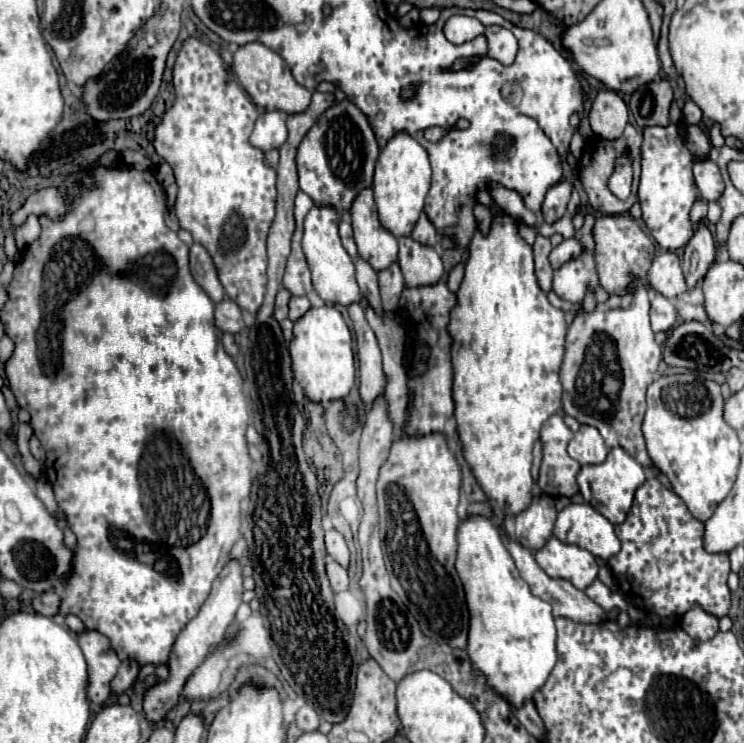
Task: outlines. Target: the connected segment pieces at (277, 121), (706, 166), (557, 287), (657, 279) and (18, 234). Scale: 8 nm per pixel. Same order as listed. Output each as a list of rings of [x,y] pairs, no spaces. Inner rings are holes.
[[[263,112],[257,122],[255,130],[251,134],[251,144],[263,152],[281,148],[281,144],[287,140],[287,128],[285,128],[285,114],[275,112]]]
[[[709,158],[695,160],[693,176],[695,176],[695,184],[699,188],[699,196],[703,200],[707,200],[707,202],[719,200],[721,192],[725,190],[725,184],[723,184],[723,178],[721,178],[717,164],[713,164]]]
[[[583,250],[577,258],[565,262],[553,274],[553,290],[559,298],[569,302],[583,302],[585,292],[599,286],[597,268],[595,268],[595,254],[593,250]]]
[[[661,252],[655,256],[649,268],[649,284],[665,298],[675,298],[687,290],[681,260],[675,252]]]
[[[30,215],[23,225],[15,230],[15,240],[17,240],[17,248],[23,250],[27,248],[31,242],[34,242],[41,234],[41,225],[39,218],[35,215]]]

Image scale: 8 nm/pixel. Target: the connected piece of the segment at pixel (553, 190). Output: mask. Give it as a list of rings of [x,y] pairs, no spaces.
[[[573,178],[561,180],[561,182],[557,182],[555,186],[551,186],[547,190],[545,200],[543,200],[543,206],[541,206],[541,214],[543,214],[543,220],[547,224],[557,222],[565,214],[567,202],[569,202],[569,196],[571,196],[571,190],[573,190]]]

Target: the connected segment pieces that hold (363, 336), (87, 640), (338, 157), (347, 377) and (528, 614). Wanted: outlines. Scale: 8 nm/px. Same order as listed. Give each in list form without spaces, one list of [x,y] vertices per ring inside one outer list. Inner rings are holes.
[[[359,304],[349,306],[349,318],[353,322],[357,338],[357,360],[359,360],[359,392],[365,404],[373,402],[385,390],[385,372],[381,366],[381,350],[375,332],[365,320],[365,312]]]
[[[95,630],[81,634],[77,640],[79,640],[79,646],[87,660],[87,674],[89,674],[87,676],[89,678],[87,698],[93,704],[105,704],[111,696],[109,684],[111,684],[113,676],[117,674],[119,658],[117,658],[115,650],[111,648],[109,640]]]
[[[349,100],[335,102],[319,116],[301,140],[301,148],[297,148],[295,162],[299,188],[313,200],[315,206],[331,206],[343,214],[351,208],[359,192],[371,186],[377,156],[379,146],[365,114]]]
[[[335,306],[311,308],[301,320],[297,320],[289,352],[293,360],[293,376],[311,402],[321,404],[325,400],[341,400],[351,392],[355,384],[351,332]]]
[[[473,516],[461,520],[457,534],[457,574],[465,588],[467,608],[469,608],[469,636],[467,636],[467,654],[471,668],[481,672],[487,680],[487,686],[505,698],[513,708],[521,708],[523,702],[533,700],[533,694],[545,684],[555,662],[555,624],[551,614],[551,604],[533,596],[529,586],[519,576],[515,562],[505,548],[499,532],[485,516]]]

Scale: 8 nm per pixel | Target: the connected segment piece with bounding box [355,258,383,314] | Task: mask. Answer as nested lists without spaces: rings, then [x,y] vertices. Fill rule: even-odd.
[[[357,258],[355,262],[355,268],[357,268],[357,284],[361,288],[361,294],[365,296],[365,300],[369,302],[369,306],[381,314],[383,308],[381,308],[381,298],[379,298],[379,286],[377,286],[377,272],[369,266],[369,262]]]

